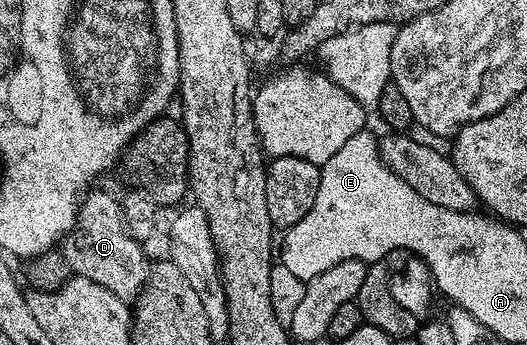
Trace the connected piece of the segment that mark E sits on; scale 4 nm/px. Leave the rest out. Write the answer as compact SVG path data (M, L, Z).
M358 133L333 158L326 161L319 170L321 183L317 187L317 199L313 199L313 207L309 207L301 223L282 234L283 250L280 253L278 250L278 260L289 267L290 273L297 275L297 279L309 282L321 275L321 271L329 271L329 267L346 261L382 261L388 256L386 253L391 253L394 249L408 249L411 252L408 254L422 259L425 254L431 253L431 249L435 249L433 253L437 253L437 237L451 239L453 235L465 233L465 239L469 239L471 235L475 235L475 239L489 239L489 235L503 235L507 230L506 224L485 221L478 217L478 212L454 213L452 209L434 205L429 199L421 199L421 195L417 195L417 191L413 191L413 187L409 187L409 183L401 180L387 165L378 140L375 141L369 133Z

